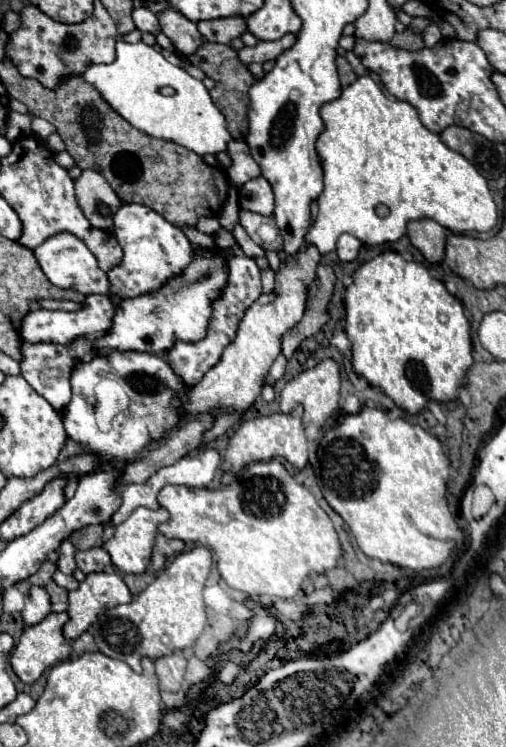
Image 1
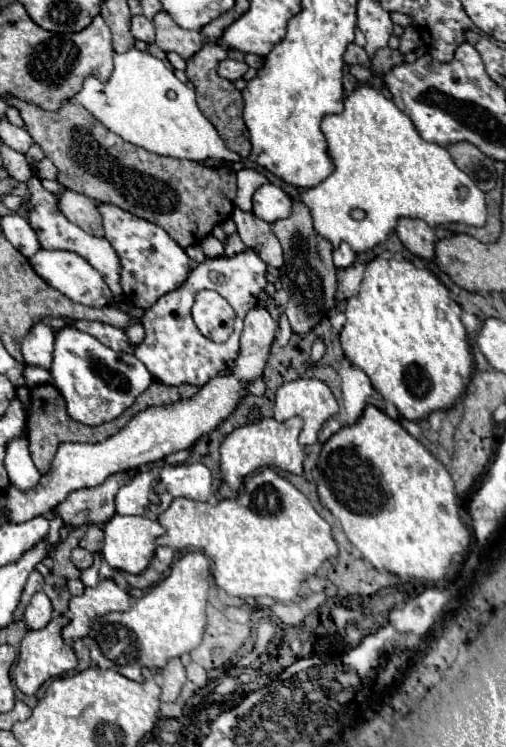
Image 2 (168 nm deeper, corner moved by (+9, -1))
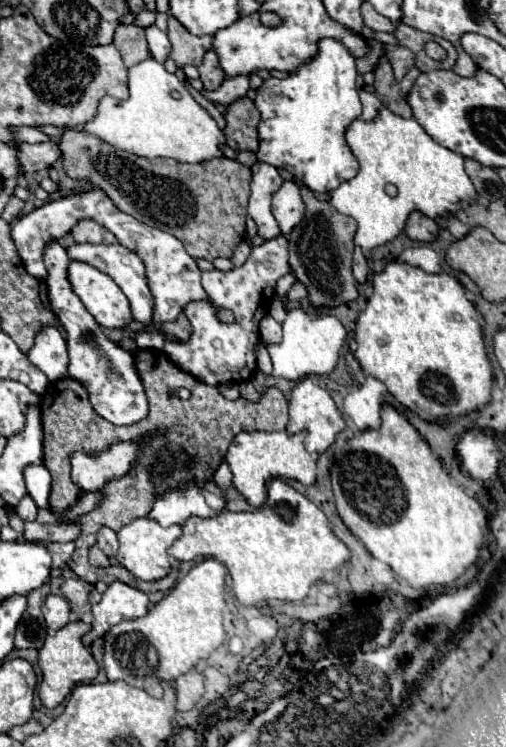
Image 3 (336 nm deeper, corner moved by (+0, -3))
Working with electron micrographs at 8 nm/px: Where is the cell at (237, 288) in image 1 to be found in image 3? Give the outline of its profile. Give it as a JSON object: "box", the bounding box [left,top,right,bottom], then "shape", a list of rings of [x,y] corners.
{"box":[163,236,289,386],"shape":[[[277,236],[261,246],[253,246],[247,262],[243,266],[237,266],[233,270],[211,270],[203,272],[203,288],[209,294],[209,298],[215,302],[215,306],[227,306],[235,312],[237,320],[233,324],[221,324],[215,320],[215,308],[207,302],[189,302],[183,308],[183,314],[191,322],[191,336],[187,340],[169,340],[165,338],[163,352],[169,356],[169,360],[181,368],[183,372],[191,374],[203,384],[219,386],[227,382],[247,382],[253,378],[257,370],[255,362],[255,346],[259,342],[259,320],[267,314],[269,304],[273,300],[275,284],[281,276],[289,274],[289,262],[287,262],[287,238]]]}

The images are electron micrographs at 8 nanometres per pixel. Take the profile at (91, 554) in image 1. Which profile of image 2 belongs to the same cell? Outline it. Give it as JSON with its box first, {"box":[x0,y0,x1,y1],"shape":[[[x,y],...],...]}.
{"box":[72,548,92,570],"shape":[[[74,548],[72,550],[72,562],[80,568],[80,570],[84,570],[84,568],[88,568],[88,566],[92,566],[92,554],[88,552],[88,550],[84,550],[84,548]]]}

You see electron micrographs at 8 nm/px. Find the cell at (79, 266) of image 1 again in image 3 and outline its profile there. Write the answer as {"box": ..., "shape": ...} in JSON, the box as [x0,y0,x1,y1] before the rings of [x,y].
{"box":[67,260,133,330],"shape":[[[73,260],[67,268],[67,280],[87,312],[101,326],[121,330],[133,318],[127,296],[101,270]]]}

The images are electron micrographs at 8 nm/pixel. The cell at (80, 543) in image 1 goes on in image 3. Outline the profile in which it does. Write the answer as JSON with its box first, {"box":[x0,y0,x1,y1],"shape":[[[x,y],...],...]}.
{"box":[97,528,119,556],"shape":[[[101,528],[97,534],[97,546],[107,554],[107,556],[115,556],[119,542],[117,542],[117,534],[111,528]]]}

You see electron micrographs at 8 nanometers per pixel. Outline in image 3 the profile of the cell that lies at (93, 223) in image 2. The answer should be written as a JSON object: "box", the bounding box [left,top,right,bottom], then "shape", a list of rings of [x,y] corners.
{"box":[71,218,115,244],"shape":[[[85,218],[85,220],[79,220],[75,224],[75,228],[71,230],[75,242],[95,242],[95,244],[113,244],[115,242],[115,236],[101,224]]]}

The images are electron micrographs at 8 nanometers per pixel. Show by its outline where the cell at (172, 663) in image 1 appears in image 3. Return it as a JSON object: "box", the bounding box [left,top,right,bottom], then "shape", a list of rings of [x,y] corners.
{"box":[173,668,203,710],"shape":[[[195,668],[179,676],[173,686],[177,694],[177,710],[191,710],[195,702],[203,696],[203,676]]]}

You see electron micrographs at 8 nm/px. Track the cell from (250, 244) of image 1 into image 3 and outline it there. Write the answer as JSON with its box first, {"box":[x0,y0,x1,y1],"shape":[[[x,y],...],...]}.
{"box":[275,273,296,295],"shape":[[[292,273],[282,276],[276,284],[275,294],[287,295],[287,292],[295,282],[296,282],[296,278]]]}

